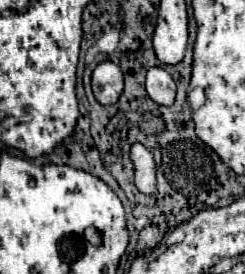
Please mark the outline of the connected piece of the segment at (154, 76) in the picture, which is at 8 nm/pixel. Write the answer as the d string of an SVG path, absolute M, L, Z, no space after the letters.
M155 66L147 72L145 88L149 98L161 106L171 106L175 102L175 82L163 68Z

